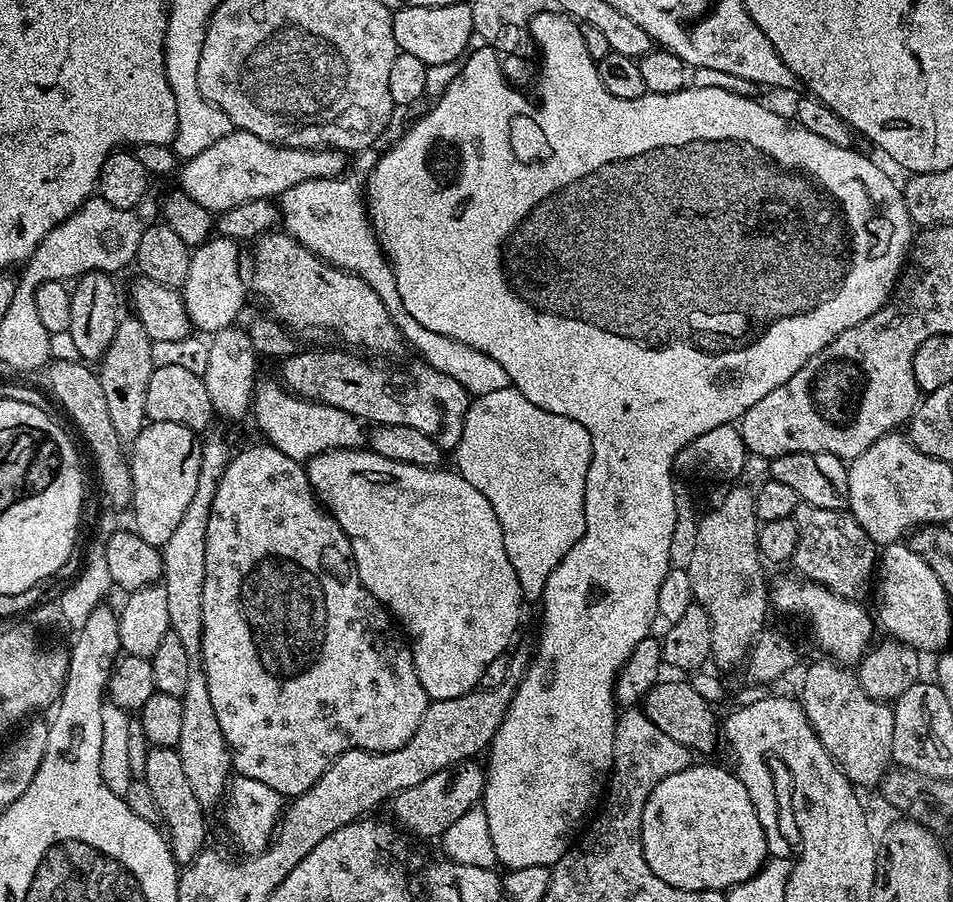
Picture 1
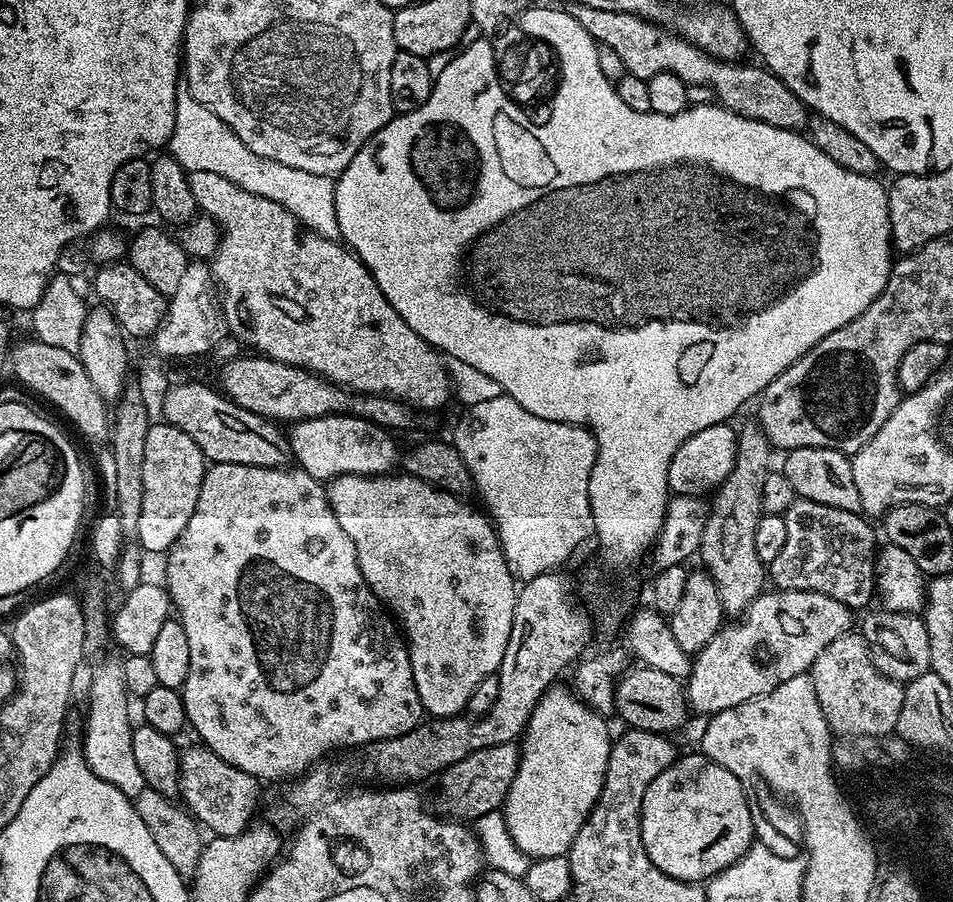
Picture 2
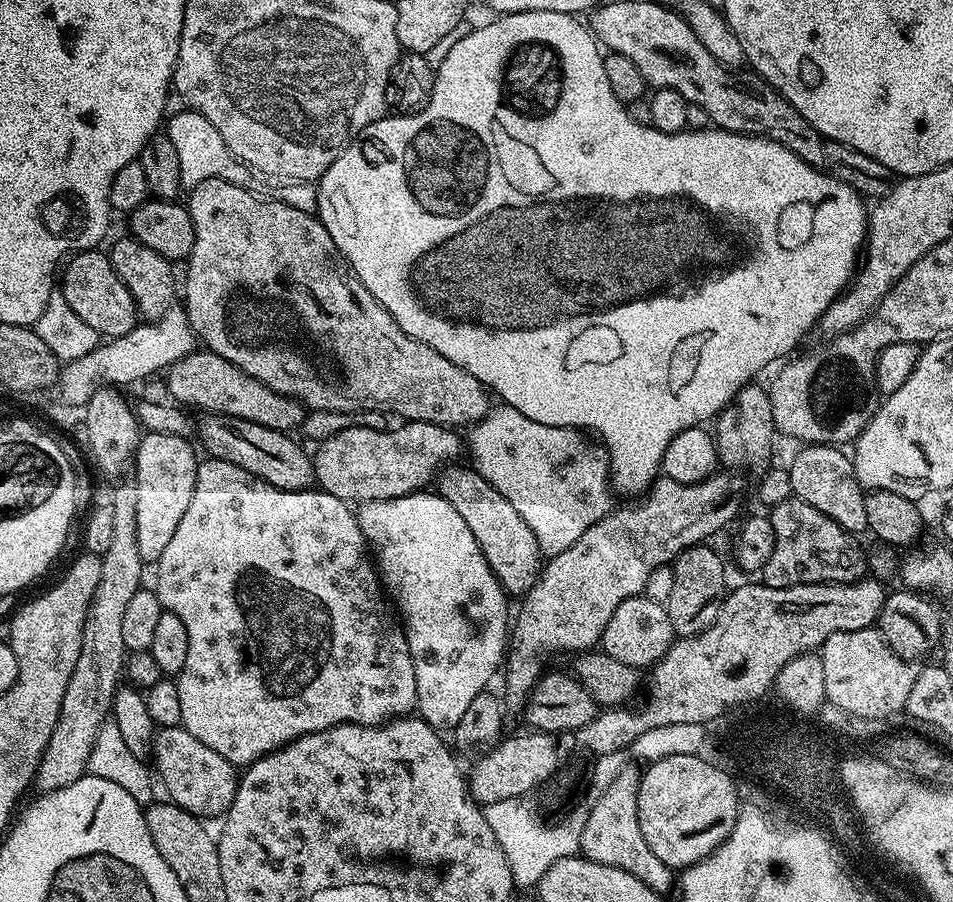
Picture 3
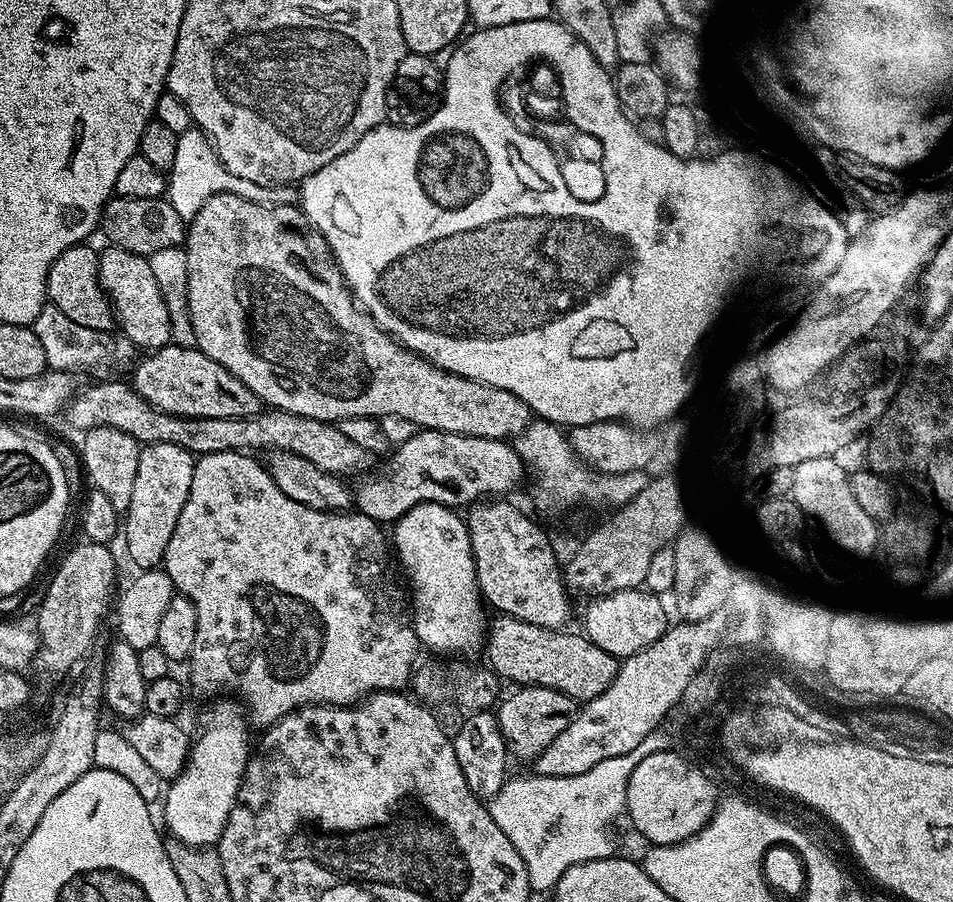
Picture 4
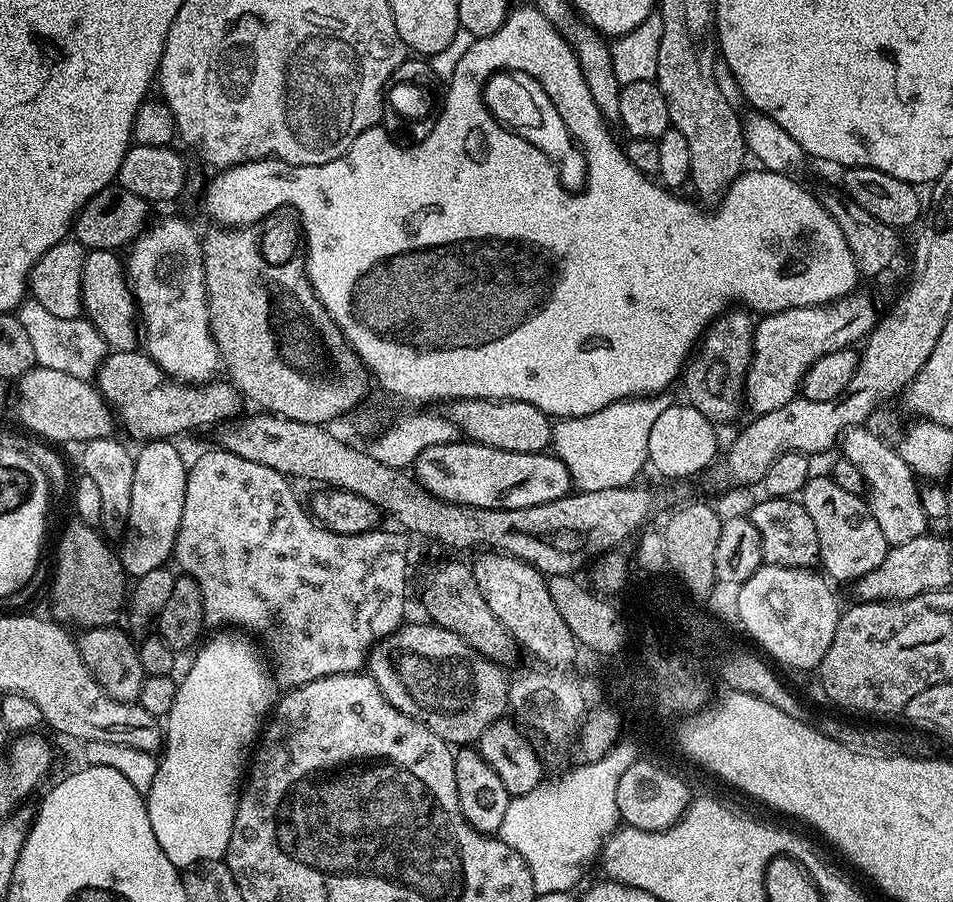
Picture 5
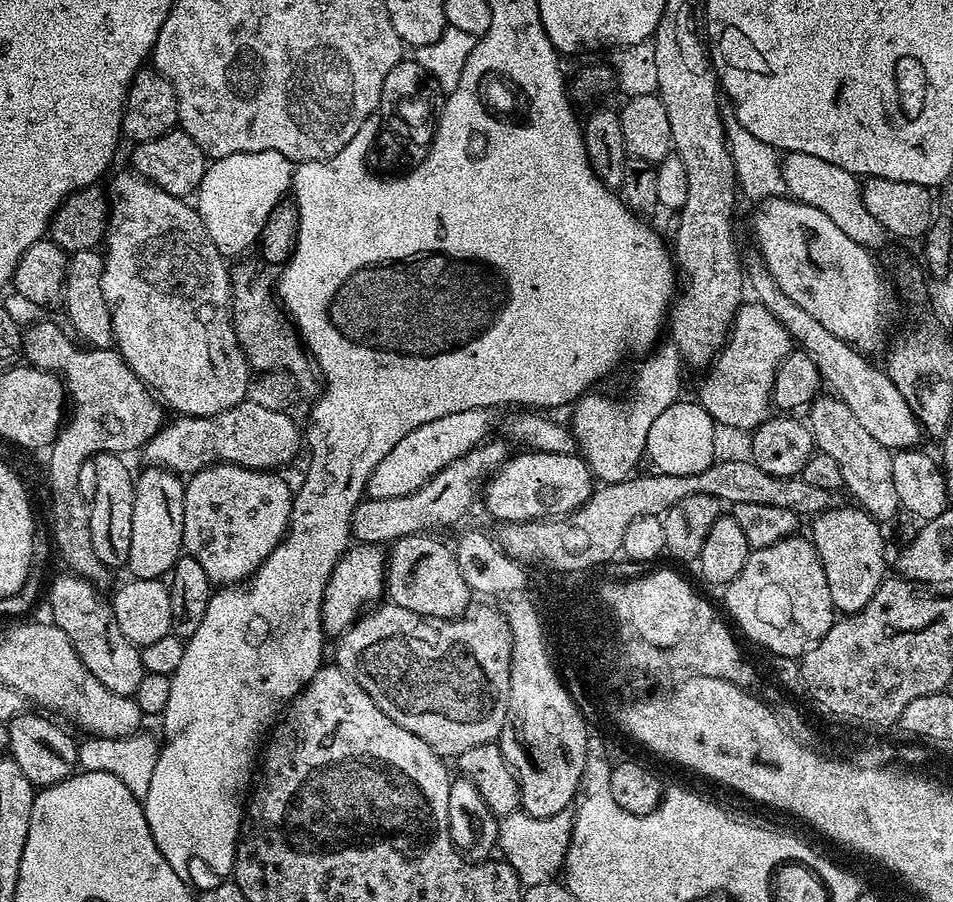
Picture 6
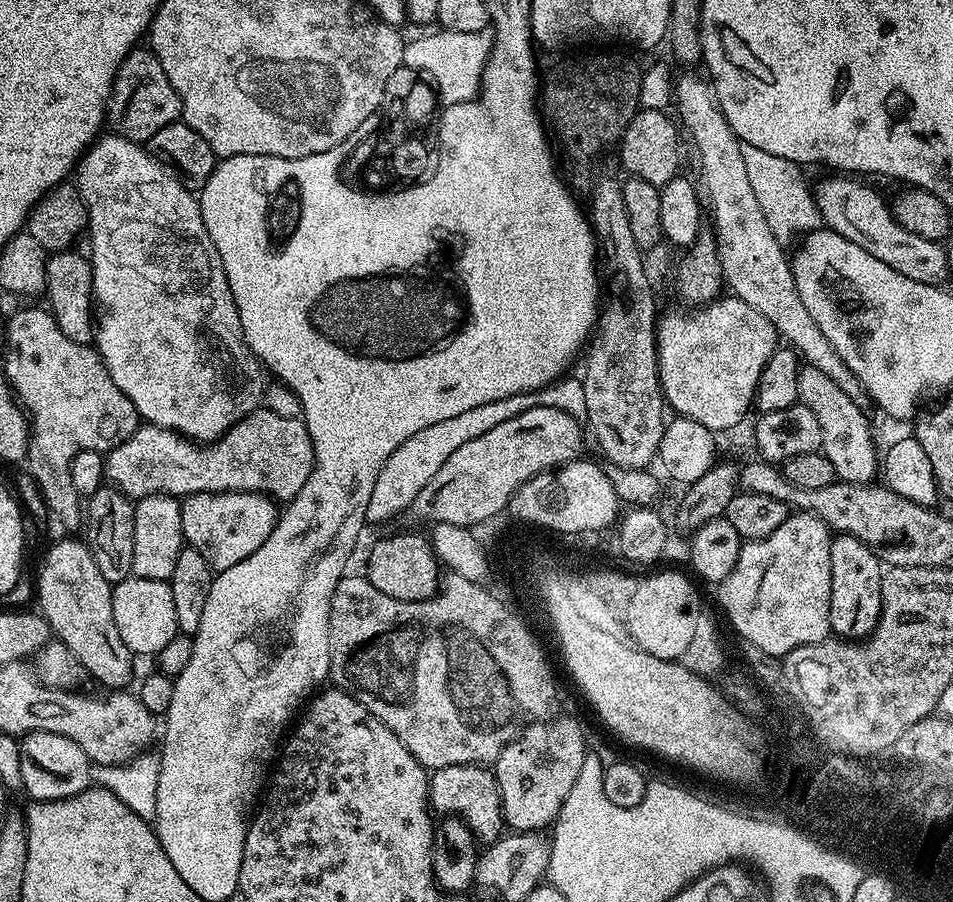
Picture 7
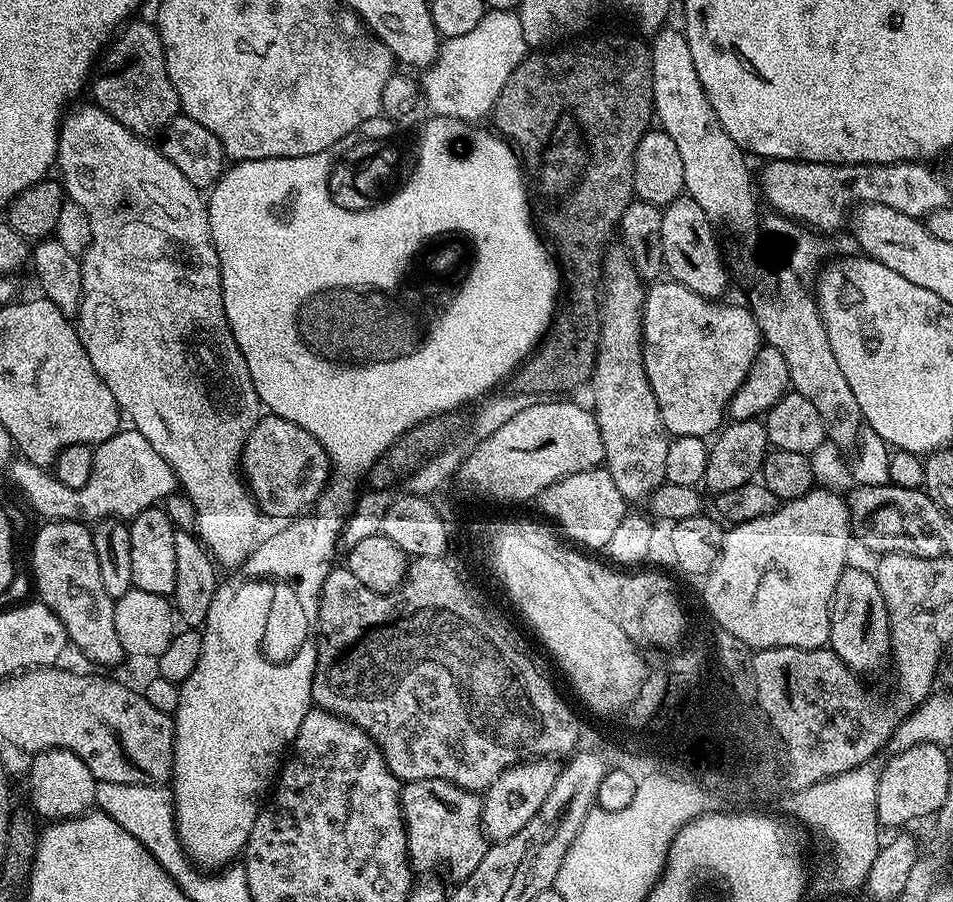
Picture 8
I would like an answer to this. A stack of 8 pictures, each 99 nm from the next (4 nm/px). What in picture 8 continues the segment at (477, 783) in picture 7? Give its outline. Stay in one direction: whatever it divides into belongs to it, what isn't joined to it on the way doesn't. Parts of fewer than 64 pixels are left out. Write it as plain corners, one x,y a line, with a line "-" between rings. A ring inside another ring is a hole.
440,778
409,780
400,789
400,809
408,838
408,863
417,873
432,874
435,868
445,868
453,876
453,881
459,882
478,870
478,862
486,858
490,841
484,830
484,801
477,793

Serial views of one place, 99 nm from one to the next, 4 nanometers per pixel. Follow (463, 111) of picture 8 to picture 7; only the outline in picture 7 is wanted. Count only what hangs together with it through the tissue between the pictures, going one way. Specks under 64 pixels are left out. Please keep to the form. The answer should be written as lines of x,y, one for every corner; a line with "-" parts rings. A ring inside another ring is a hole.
435,30
429,36
420,36
417,40
409,39
404,46
405,68
415,68
417,73
428,72
436,83
436,92
440,95
441,105
457,104
473,100
480,91
480,79
484,73
484,64
492,49
492,33
485,30
474,34
454,34

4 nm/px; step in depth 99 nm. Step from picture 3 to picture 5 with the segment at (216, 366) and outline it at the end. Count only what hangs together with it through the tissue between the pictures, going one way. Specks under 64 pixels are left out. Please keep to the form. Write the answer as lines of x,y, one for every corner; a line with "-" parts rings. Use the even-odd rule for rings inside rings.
109,351
106,359
96,371
94,383
104,396
104,401
111,406
115,419
124,423
124,428
139,442
150,440
167,440
176,438
179,432
192,432
195,428
204,428
207,424
218,426
240,413
242,397
231,383
217,378
207,384
182,384
179,380
164,373
143,351
114,352

